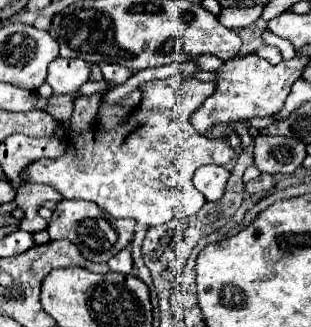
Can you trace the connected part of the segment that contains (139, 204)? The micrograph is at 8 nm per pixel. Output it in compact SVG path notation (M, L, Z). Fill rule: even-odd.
M178 74L166 80L152 80L140 86L140 90L142 88L144 88L144 106L140 102L140 108L132 110L130 116L118 128L108 130L106 126L94 122L80 134L70 136L68 148L62 156L42 158L28 164L20 172L20 178L24 178L30 184L48 184L54 190L58 190L64 198L80 198L96 202L102 210L106 210L114 218L132 218L144 228L166 224L174 218L182 220L198 214L206 198L192 186L194 172L204 164L228 164L236 156L232 146L228 144L228 136L206 138L200 136L190 124L190 114L196 112L202 106L202 102L214 94L216 84L186 80L184 76Z

